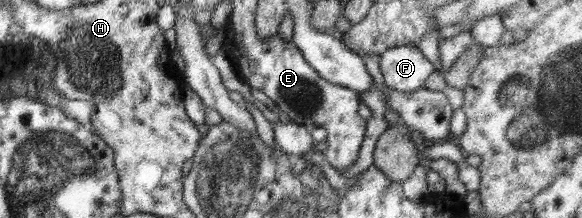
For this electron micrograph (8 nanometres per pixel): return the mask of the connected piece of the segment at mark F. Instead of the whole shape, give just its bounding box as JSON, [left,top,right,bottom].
[380,45,434,93]

